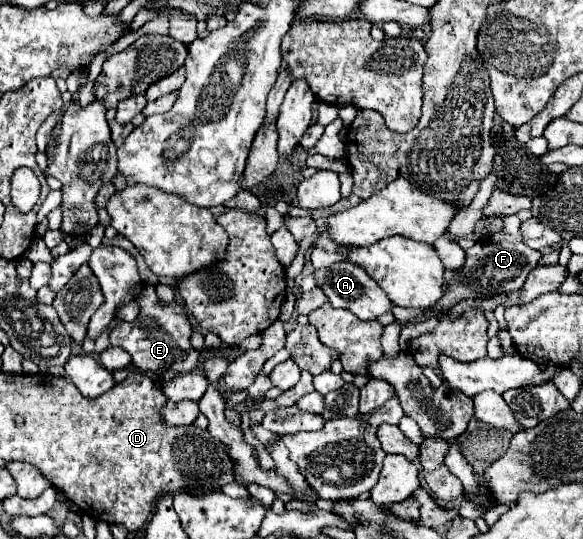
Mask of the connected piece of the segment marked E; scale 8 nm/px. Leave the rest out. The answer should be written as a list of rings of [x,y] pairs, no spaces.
[[[145,285],[143,291],[137,297],[139,303],[139,315],[135,321],[131,323],[117,323],[111,333],[109,333],[109,341],[113,347],[121,347],[131,355],[133,365],[137,365],[137,369],[145,371],[145,373],[167,373],[171,371],[171,375],[181,375],[181,373],[189,373],[193,371],[193,363],[191,363],[191,355],[189,351],[193,349],[189,337],[193,333],[193,327],[189,323],[189,317],[185,313],[185,309],[177,301],[163,305],[155,293],[153,285]]]

